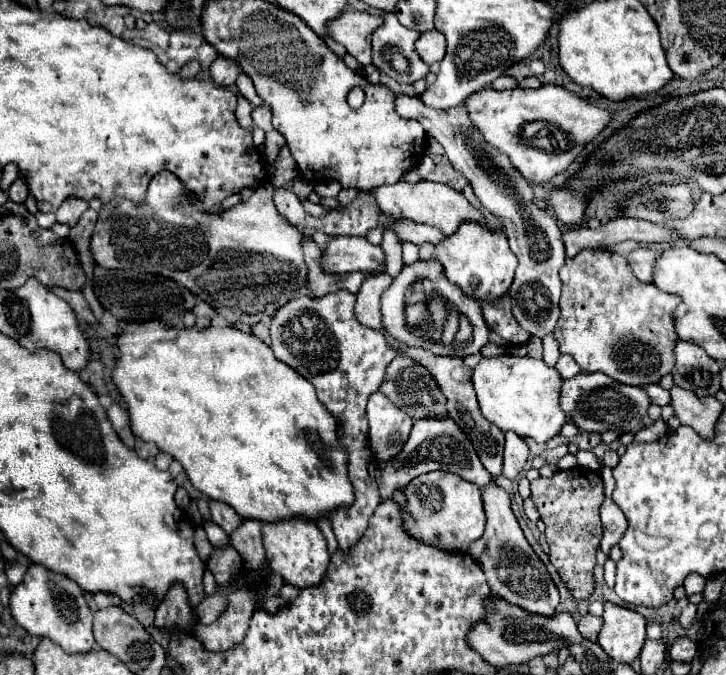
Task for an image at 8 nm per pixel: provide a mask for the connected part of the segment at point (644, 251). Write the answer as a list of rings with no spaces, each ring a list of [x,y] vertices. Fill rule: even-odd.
[[[637,247],[627,255],[627,265],[631,267],[633,275],[639,281],[651,281],[653,275],[653,261],[657,257],[657,251],[651,247]]]

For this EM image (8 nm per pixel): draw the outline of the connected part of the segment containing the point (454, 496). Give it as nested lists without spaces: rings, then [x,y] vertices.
[[[433,471],[415,477],[403,489],[407,503],[401,507],[403,515],[403,529],[419,543],[429,547],[439,547],[441,551],[461,551],[469,549],[469,543],[483,535],[485,527],[485,513],[479,487],[459,475],[449,471]]]

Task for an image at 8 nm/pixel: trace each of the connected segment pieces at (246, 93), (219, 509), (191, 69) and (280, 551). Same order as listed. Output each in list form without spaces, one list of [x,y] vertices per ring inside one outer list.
[[[239,73],[239,77],[237,77],[237,81],[235,81],[235,85],[237,85],[237,89],[239,89],[239,93],[253,105],[253,107],[257,107],[257,105],[261,105],[263,101],[259,99],[259,95],[257,95],[257,91],[255,91],[255,87],[253,87],[253,83],[251,83],[251,79],[245,75],[245,73]]]
[[[209,501],[209,511],[211,511],[211,521],[217,523],[225,533],[231,533],[231,525],[235,529],[241,523],[241,517],[235,513],[235,509],[231,509],[223,501]]]
[[[189,61],[179,69],[181,79],[195,79],[195,77],[199,77],[199,73],[201,73],[201,65],[195,61]]]
[[[291,517],[275,523],[263,523],[263,547],[271,565],[271,571],[279,573],[285,583],[291,583],[299,589],[317,585],[329,565],[329,551],[323,533],[317,523],[307,517]]]

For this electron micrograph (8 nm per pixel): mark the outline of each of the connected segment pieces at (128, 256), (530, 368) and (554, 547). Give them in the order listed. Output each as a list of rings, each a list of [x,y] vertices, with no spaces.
[[[159,171],[147,185],[147,195],[139,209],[129,207],[129,213],[121,217],[113,217],[111,221],[97,221],[95,233],[91,237],[91,253],[95,263],[105,269],[139,269],[139,273],[155,273],[167,279],[175,279],[175,283],[187,287],[197,299],[205,301],[219,315],[223,315],[229,325],[239,321],[255,325],[261,321],[261,317],[271,317],[277,307],[285,305],[301,293],[307,277],[307,265],[301,251],[301,231],[277,213],[273,205],[273,185],[269,181],[261,183],[245,203],[239,203],[221,213],[201,211],[199,205],[199,199],[185,191],[179,177],[175,177],[171,171]]]
[[[509,353],[499,357],[483,357],[471,373],[471,383],[475,385],[483,417],[495,423],[501,431],[515,431],[519,437],[531,437],[537,443],[545,443],[555,437],[561,425],[569,421],[559,407],[561,379],[563,377],[541,359],[517,357]]]
[[[581,465],[567,471],[557,471],[552,477],[539,477],[531,481],[531,499],[546,526],[544,535],[551,547],[551,563],[571,589],[573,597],[587,599],[593,593],[595,549],[601,541],[599,505],[605,499],[601,477]]]

